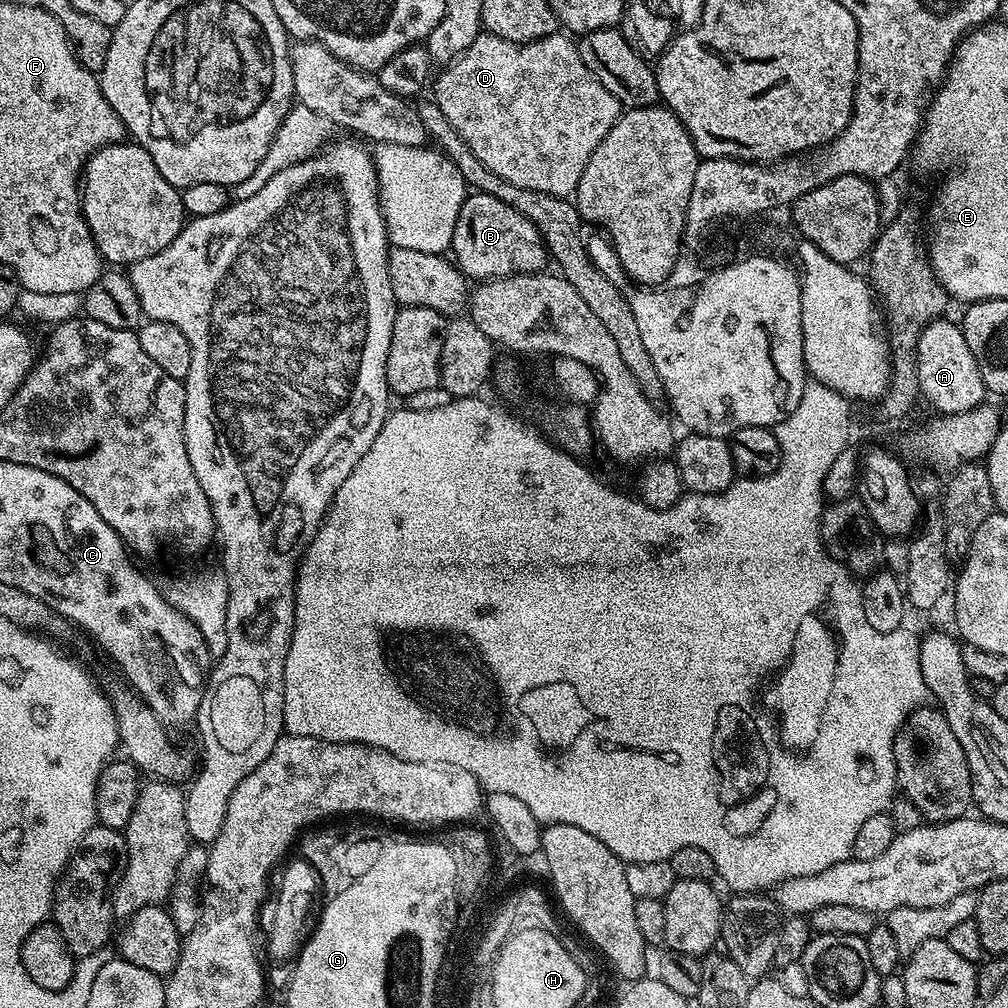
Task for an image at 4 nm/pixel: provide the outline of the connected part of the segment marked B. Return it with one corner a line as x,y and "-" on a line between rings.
481,192
465,195
462,210
458,210
458,222
454,222
450,252
456,267
476,282
494,280
498,276
518,276
521,272
542,272
547,265
544,263
550,260
544,238
534,222
527,220
514,206
506,206
506,202
498,202
498,198

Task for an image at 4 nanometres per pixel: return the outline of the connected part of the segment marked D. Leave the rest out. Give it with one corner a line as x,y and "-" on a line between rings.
482,34
478,38
474,38
474,42
470,42
470,46
457,60
443,65
439,69
440,77
436,80
436,104
440,107
441,114
448,119
449,126
464,139
461,141
470,150
474,150
474,154
478,154
482,166
486,166
506,182
514,182
514,186
526,186
530,190
542,190
546,194
565,198
571,197
575,193
578,182
582,178
582,170
586,170
586,162
590,162
590,154
594,154
594,150
598,150
602,138
606,138
606,134
616,125
622,115
620,101
614,98
614,94
610,94
610,90
606,90
606,86
602,86
602,82
598,82
598,78
594,78
594,74
590,74
590,70
586,70
586,62
582,62
579,47
573,41
571,44
567,38
569,39
567,35
557,34
529,44
515,44
506,42
497,36

